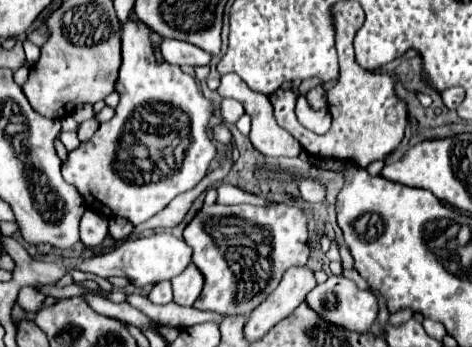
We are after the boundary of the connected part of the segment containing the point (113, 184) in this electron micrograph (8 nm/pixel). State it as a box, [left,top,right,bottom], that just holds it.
[63,19,215,225]

